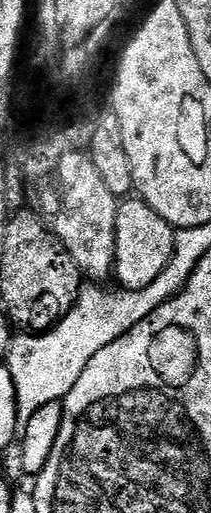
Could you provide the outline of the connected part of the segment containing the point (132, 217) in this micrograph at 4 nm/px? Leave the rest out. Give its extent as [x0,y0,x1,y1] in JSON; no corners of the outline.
[114,198,176,292]

